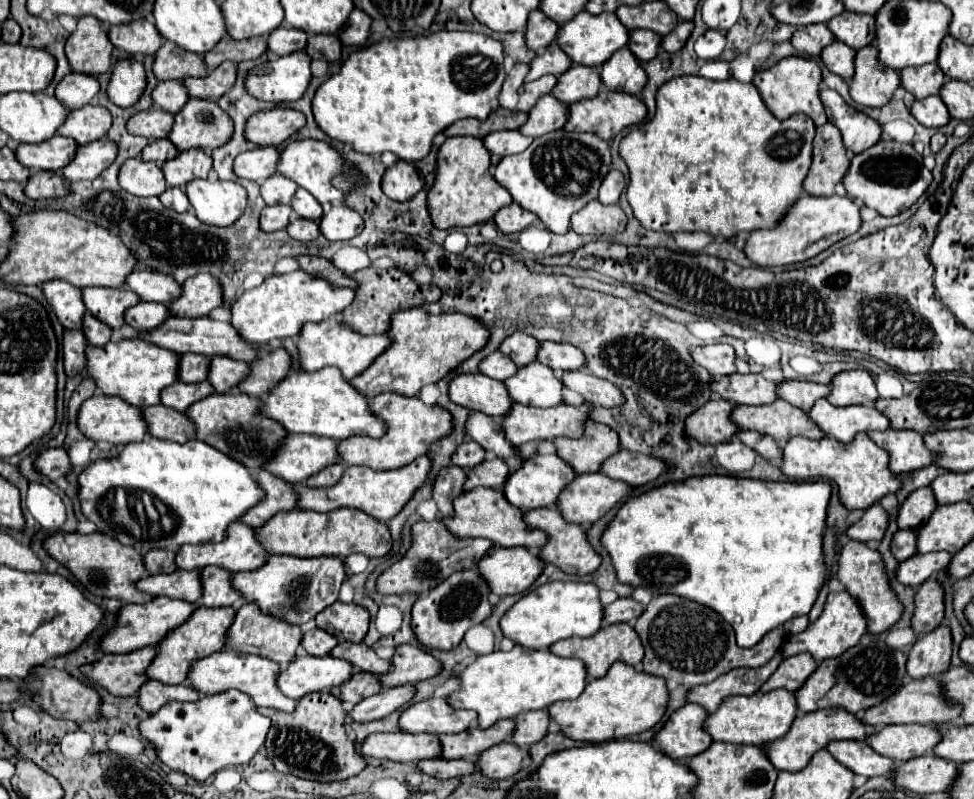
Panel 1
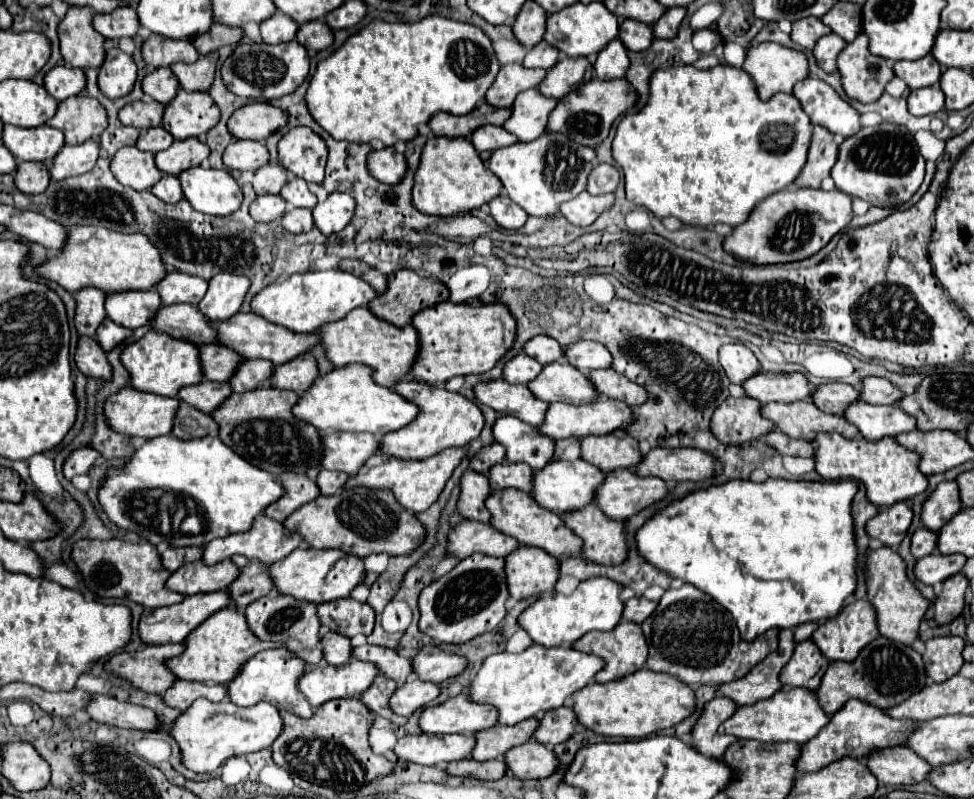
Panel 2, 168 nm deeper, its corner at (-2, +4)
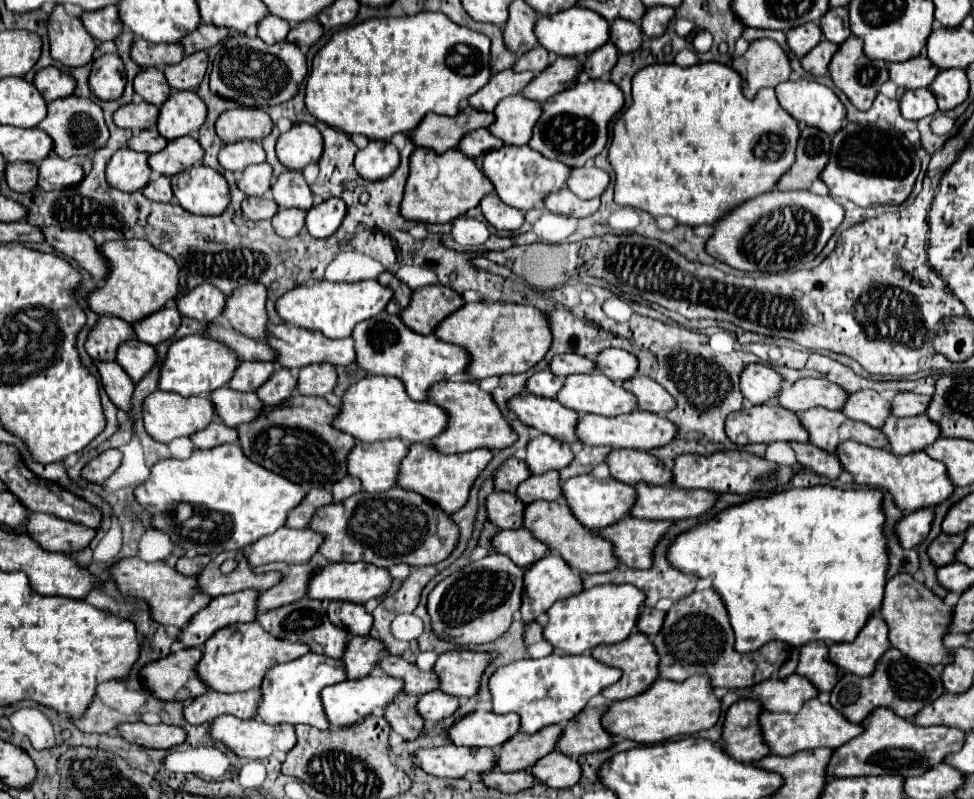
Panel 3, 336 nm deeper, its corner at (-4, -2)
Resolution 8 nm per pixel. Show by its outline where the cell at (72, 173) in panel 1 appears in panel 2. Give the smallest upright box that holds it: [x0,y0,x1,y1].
[43,140,99,180]

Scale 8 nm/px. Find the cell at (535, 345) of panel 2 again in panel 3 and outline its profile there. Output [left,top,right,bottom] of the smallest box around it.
[549,352,595,376]

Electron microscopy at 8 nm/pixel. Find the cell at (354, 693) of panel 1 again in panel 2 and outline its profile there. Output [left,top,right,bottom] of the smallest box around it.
[359,674,407,726]

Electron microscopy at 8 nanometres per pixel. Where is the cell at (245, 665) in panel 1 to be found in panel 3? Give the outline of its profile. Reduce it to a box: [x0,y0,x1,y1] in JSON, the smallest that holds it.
[257,654,345,730]

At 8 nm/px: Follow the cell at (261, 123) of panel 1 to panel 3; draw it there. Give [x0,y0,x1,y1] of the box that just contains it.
[215,108,273,144]

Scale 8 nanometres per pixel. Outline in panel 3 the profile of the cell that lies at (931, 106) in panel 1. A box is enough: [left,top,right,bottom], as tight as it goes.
[901,88,937,120]

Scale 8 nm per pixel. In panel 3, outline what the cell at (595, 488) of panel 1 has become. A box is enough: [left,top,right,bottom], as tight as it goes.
[631,484,717,520]

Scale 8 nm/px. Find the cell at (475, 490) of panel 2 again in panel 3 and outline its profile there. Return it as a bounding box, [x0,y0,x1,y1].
[485,492,523,530]

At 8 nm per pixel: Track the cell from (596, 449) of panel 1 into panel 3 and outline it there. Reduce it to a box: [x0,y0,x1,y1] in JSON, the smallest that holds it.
[605,448,671,486]

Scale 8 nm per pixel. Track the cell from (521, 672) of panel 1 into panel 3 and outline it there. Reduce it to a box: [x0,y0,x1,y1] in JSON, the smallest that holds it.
[489,654,621,734]

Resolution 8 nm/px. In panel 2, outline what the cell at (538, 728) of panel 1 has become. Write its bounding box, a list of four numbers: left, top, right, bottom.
[535,706,579,746]

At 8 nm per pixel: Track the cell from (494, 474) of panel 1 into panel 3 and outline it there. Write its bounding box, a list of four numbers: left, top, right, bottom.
[515,472,561,502]

